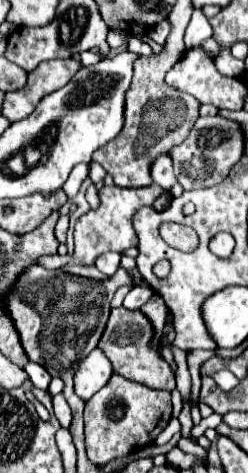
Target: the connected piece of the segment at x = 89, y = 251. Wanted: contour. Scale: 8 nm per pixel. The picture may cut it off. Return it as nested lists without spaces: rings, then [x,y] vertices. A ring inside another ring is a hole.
[[[152,183],[148,187],[140,187],[140,189],[124,189],[124,187],[102,187],[98,191],[100,195],[100,205],[98,209],[88,211],[86,215],[82,215],[74,227],[74,241],[76,241],[76,249],[72,255],[72,263],[78,265],[94,265],[96,257],[106,253],[106,251],[116,251],[122,253],[130,247],[136,247],[136,233],[132,227],[132,217],[138,209],[152,205],[156,201],[156,197],[160,197],[160,193],[166,193],[166,189],[160,189],[160,185]]]

